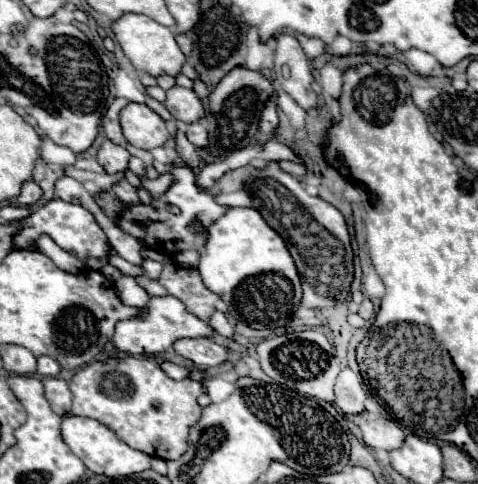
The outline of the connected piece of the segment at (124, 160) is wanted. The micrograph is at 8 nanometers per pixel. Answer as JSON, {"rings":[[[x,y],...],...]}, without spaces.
{"rings":[[[106,140],[102,144],[102,148],[98,150],[98,164],[108,172],[108,174],[116,174],[116,172],[124,172],[128,168],[128,160],[130,154],[126,148],[112,144],[110,140]]]}

